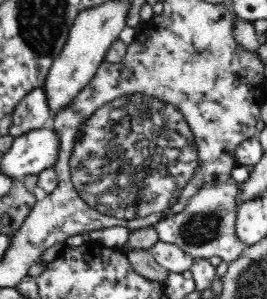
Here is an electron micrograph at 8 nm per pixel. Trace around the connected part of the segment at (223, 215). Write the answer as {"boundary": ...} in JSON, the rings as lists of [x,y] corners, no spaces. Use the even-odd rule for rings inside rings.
{"boundary":[[[236,181],[201,184],[179,211],[169,217],[159,216],[152,227],[158,233],[160,241],[178,245],[193,257],[220,256],[222,261],[230,263],[247,247],[236,232],[240,196],[240,183]]]}

